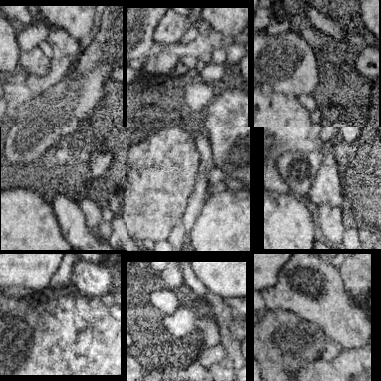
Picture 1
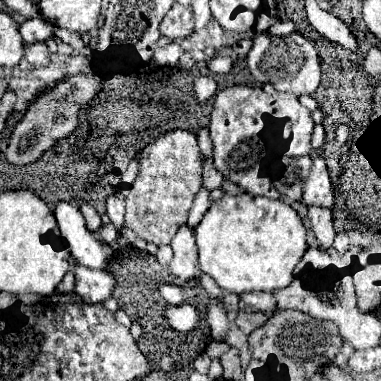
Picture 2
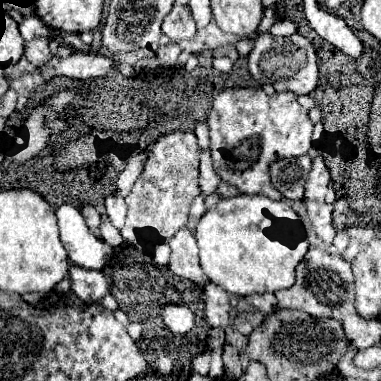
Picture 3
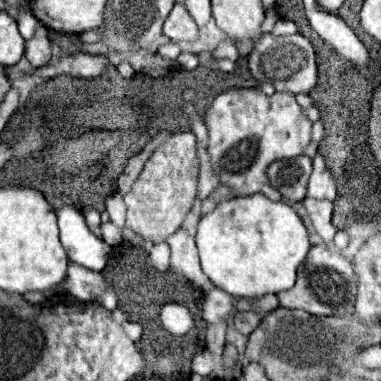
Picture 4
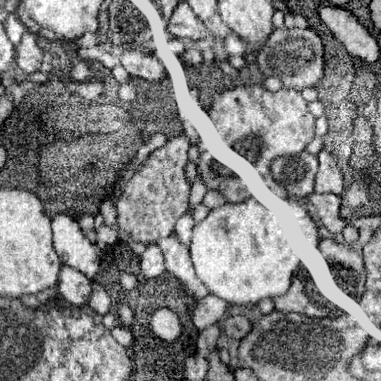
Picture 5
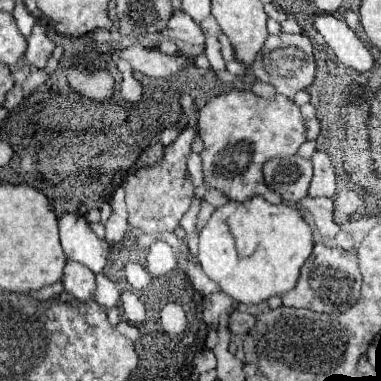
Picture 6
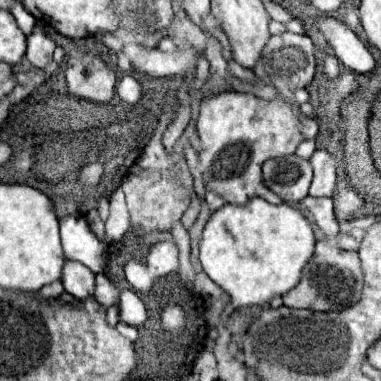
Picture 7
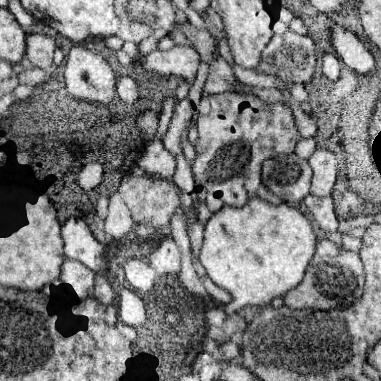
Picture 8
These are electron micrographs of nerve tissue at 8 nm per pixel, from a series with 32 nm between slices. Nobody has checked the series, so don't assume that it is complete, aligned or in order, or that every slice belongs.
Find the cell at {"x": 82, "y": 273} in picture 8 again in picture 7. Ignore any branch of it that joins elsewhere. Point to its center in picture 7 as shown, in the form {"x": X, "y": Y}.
{"x": 79, "y": 282}

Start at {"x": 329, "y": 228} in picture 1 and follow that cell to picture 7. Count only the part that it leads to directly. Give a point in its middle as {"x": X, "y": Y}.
{"x": 322, "y": 207}

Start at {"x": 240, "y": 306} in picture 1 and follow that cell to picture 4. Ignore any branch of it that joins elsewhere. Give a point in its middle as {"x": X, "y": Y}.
{"x": 267, "y": 303}

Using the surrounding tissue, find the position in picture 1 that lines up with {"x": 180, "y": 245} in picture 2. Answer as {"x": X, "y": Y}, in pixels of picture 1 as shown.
{"x": 176, "y": 242}

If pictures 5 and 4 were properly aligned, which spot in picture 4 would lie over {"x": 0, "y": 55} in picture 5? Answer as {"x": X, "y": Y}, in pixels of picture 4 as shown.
{"x": 9, "y": 48}

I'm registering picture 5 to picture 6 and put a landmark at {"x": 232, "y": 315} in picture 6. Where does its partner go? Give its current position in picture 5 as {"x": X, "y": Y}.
{"x": 225, "y": 320}

